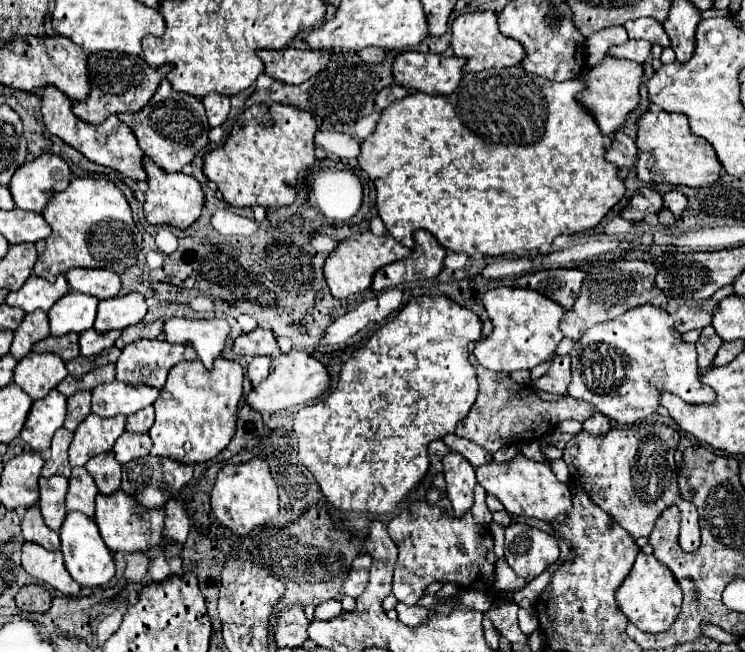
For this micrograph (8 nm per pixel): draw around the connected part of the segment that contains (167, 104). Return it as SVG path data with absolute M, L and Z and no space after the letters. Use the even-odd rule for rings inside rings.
M165 79L161 81L153 99L139 113L119 113L117 117L131 127L143 153L167 173L183 171L183 167L189 165L195 155L199 155L209 145L209 123L201 99L177 93Z

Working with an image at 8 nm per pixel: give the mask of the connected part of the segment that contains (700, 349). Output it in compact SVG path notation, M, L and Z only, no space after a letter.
M707 325L707 327L701 331L699 341L695 343L697 355L699 355L699 369L701 369L701 373L705 373L705 371L711 367L713 357L715 357L717 349L719 349L721 345L723 345L721 337L715 333L715 329L713 329L711 325Z

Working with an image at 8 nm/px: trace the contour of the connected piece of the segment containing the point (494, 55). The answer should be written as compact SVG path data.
M479 11L479 13L465 13L459 15L451 25L451 47L457 57L465 57L467 65L463 67L465 73L483 71L491 67L513 67L525 59L525 49L519 41L503 35L497 27L497 15L493 11Z

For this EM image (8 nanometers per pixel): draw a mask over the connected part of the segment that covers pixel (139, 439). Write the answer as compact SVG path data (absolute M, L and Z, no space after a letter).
M127 431L115 441L115 447L113 447L113 453L115 453L115 459L125 465L127 461L135 459L135 457L145 457L149 455L151 451L151 439L149 435L129 435Z

